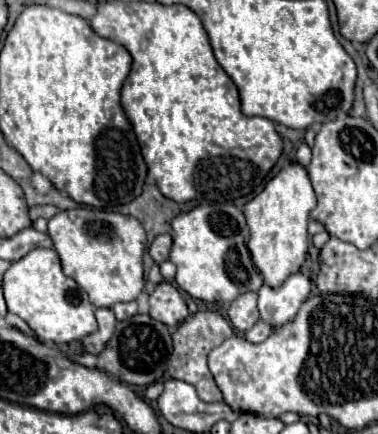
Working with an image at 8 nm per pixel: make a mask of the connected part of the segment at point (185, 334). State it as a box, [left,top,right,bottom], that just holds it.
[168,310,232,402]

